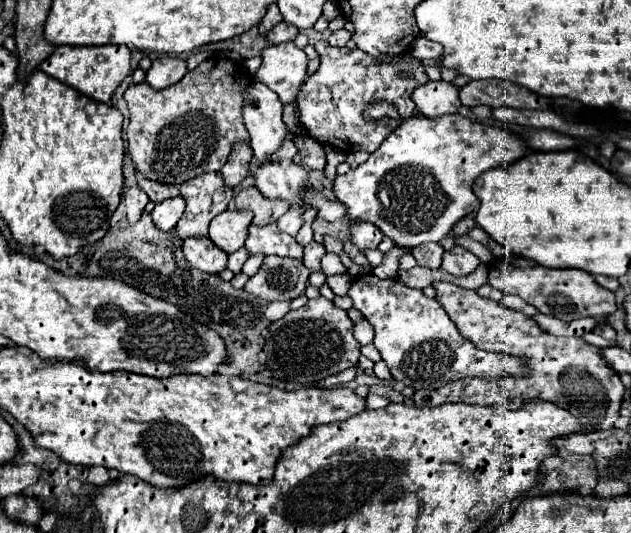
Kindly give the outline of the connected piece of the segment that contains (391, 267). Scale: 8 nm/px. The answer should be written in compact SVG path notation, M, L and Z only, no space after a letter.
M394 246L394 248L384 256L384 262L374 268L374 274L376 274L378 278L396 278L396 274L398 274L398 256L404 254L404 252L410 252L410 250Z

